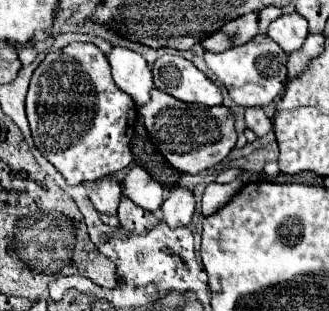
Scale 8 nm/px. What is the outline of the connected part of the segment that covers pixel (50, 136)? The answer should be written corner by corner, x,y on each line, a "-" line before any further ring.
71,43
47,53
29,83
27,119
35,147
69,185
101,179
133,161
129,143
137,107
115,85
105,53
93,43

